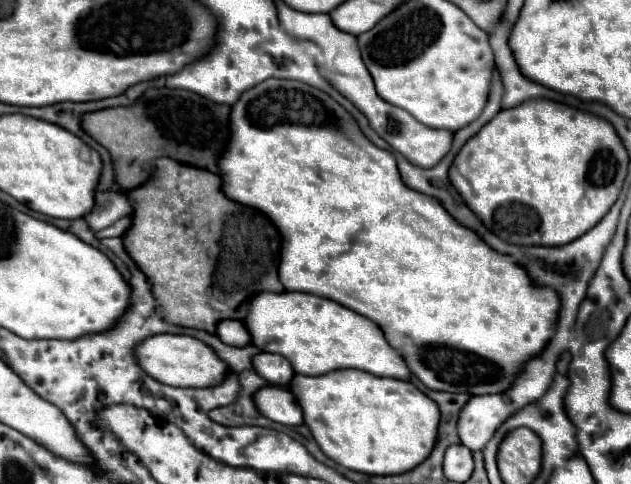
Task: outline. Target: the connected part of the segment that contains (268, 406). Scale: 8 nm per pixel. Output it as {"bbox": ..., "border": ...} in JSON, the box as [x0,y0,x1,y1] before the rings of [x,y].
{"bbox":[255,386,303,426],"border":[[[267,386],[255,394],[255,404],[263,416],[285,426],[303,424],[303,410],[289,388]]]}

